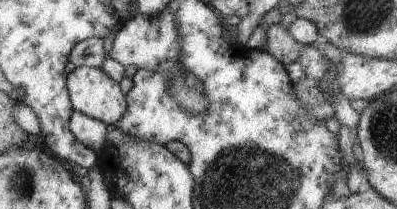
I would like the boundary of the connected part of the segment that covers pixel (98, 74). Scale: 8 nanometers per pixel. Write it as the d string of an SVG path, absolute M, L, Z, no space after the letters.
M75 67L66 75L66 87L74 111L113 126L126 111L126 98L119 83L101 67Z

